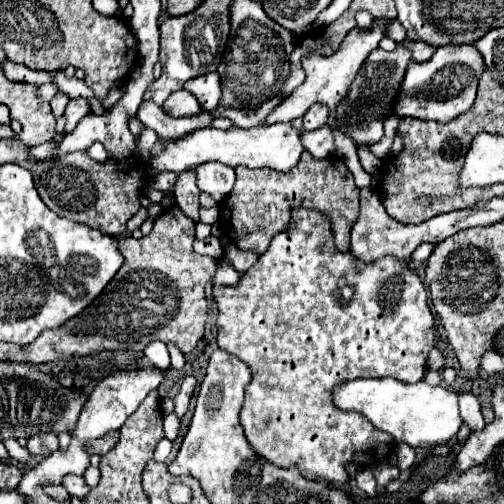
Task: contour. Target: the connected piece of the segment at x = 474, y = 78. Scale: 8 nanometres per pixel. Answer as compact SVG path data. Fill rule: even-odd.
M442 46L434 52L428 62L412 62L408 64L408 72L404 78L404 88L400 90L400 104L396 104L398 116L412 116L422 120L436 120L436 122L450 122L456 116L468 112L476 98L478 80L484 72L484 58L474 48L468 46Z

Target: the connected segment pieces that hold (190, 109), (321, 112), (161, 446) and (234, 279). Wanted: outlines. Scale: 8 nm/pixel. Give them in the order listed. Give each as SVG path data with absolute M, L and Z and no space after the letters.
M178 90L174 92L172 96L168 96L168 100L164 102L162 110L170 116L194 116L194 114L200 114L202 112L202 106L198 104L196 96L190 94L188 90Z
M326 104L310 106L310 110L304 116L304 130L308 132L308 130L316 130L316 128L324 126L328 120L328 112L330 112L330 108Z
M163 438L156 446L154 451L154 460L165 462L172 451L173 443L167 438Z
M218 264L218 272L212 280L214 286L236 286L240 282L240 272L236 272L232 266Z

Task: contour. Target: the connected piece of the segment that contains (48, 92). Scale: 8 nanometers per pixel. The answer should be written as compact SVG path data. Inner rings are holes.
M46 82L46 84L36 84L36 96L40 102L50 102L56 96L58 86L54 82Z

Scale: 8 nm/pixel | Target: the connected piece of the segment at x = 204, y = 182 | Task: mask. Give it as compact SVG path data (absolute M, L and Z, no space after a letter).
M204 162L196 166L196 174L198 174L198 188L202 192L212 194L218 202L222 202L234 186L234 168L224 166L220 162Z

